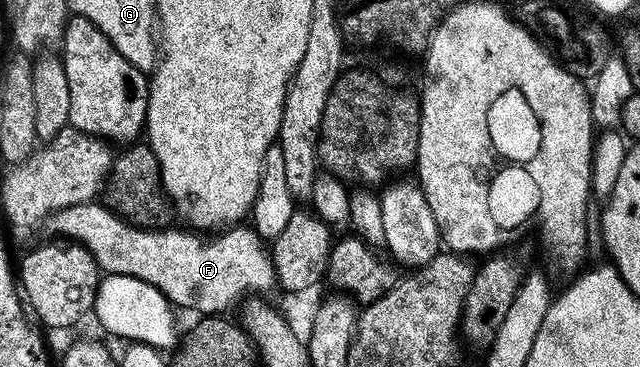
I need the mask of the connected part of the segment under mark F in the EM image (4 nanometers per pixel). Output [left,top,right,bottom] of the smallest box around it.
[44,201,275,317]

